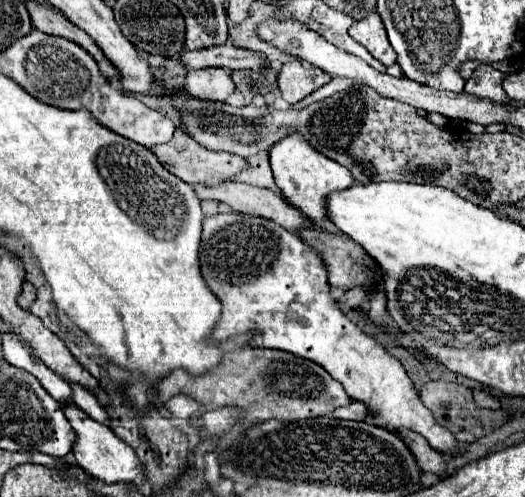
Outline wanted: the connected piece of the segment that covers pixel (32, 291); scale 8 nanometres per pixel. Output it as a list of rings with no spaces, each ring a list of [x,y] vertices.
[[[24,282],[24,290],[22,290],[22,294],[20,294],[18,304],[20,304],[24,310],[28,310],[28,308],[34,304],[34,300],[36,300],[36,288],[34,288],[30,282]]]

